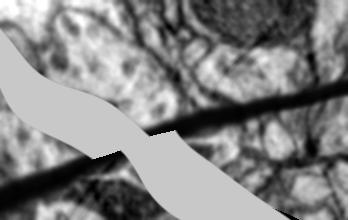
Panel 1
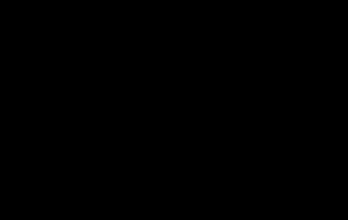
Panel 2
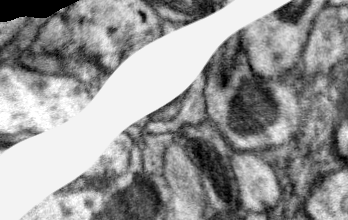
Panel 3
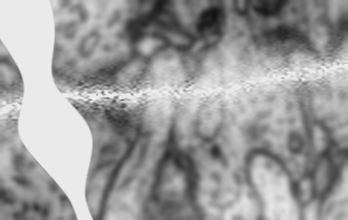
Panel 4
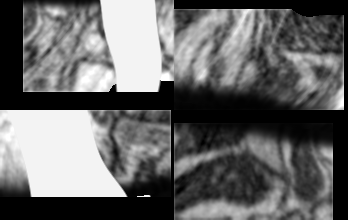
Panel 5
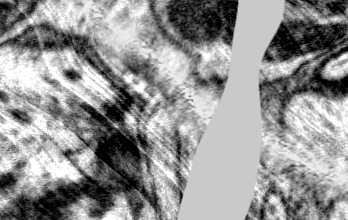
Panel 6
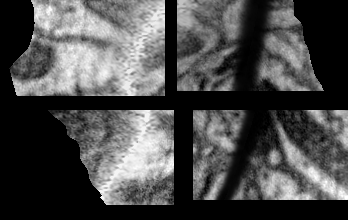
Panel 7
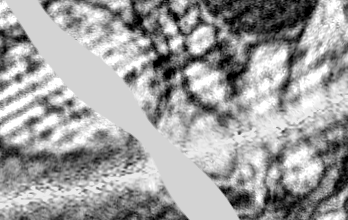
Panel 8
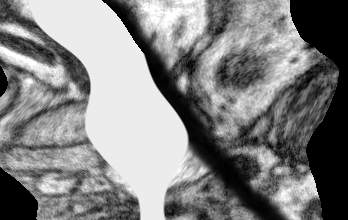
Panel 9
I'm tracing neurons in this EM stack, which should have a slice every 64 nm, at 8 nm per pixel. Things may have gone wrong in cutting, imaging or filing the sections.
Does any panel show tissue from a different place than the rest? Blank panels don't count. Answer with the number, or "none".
4

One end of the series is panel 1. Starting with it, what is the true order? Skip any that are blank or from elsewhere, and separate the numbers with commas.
1, 8, 5, 7, 3, 9, 6

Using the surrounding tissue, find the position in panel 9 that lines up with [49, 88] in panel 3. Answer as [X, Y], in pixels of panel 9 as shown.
[196, 11]

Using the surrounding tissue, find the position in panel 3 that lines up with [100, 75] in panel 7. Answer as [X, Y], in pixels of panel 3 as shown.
[259, 66]

